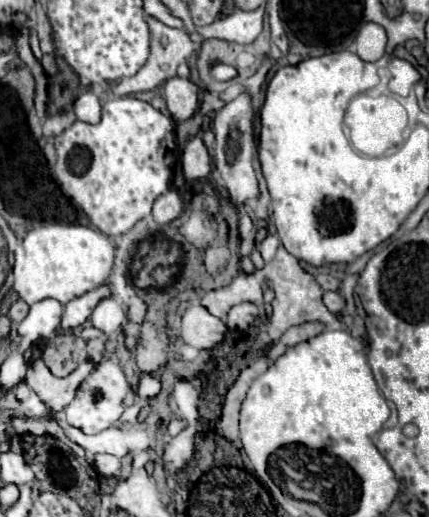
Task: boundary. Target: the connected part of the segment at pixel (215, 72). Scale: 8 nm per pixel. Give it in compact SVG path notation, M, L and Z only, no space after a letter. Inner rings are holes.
M224 63L214 65L210 73L212 73L212 77L216 77L216 79L220 79L220 81L228 81L228 79L236 77L236 69L234 69L234 67L228 67L228 65L224 65Z

